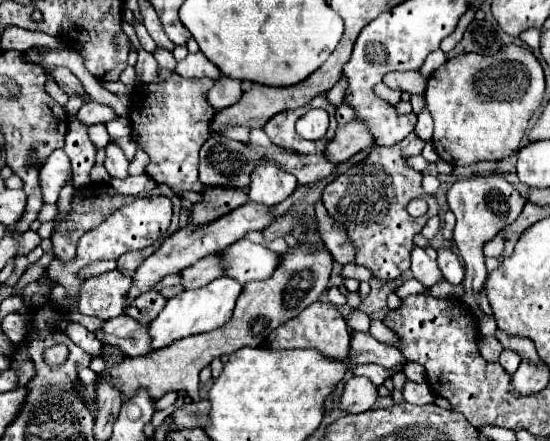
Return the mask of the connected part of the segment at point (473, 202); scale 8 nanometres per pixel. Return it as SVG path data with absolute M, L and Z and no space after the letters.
M473 176L467 180L455 182L447 192L447 202L449 202L451 212L457 218L453 242L459 248L459 254L465 262L465 280L463 280L465 294L461 296L461 300L471 308L471 312L477 316L477 320L481 320L483 312L477 306L477 294L487 280L483 244L487 240L491 240L499 230L513 224L517 220L517 216L521 214L527 200L517 192L517 188L513 184L509 184L501 176Z

